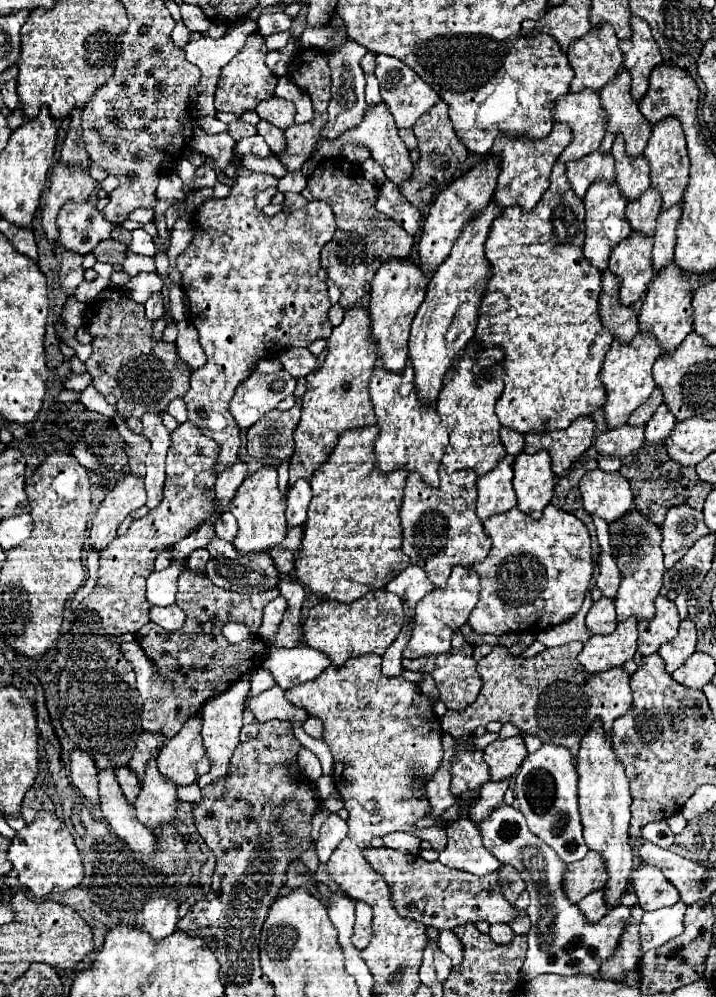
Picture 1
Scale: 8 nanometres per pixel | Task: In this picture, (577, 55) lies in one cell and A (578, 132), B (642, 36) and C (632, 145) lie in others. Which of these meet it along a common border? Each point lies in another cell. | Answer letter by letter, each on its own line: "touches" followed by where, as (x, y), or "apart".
A: touches (584, 89)
B: touches (622, 54)
C: touches (610, 81)

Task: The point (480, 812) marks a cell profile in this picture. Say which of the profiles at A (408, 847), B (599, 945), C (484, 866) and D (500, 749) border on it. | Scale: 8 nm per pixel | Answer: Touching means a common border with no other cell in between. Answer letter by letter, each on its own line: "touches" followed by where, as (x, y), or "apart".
A: apart
B: touches (489, 814)
C: touches (472, 819)
D: touches (499, 780)

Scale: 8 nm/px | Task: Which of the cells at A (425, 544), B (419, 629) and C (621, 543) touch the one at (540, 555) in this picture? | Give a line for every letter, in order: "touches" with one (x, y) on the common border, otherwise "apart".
A: touches (489, 548)
B: touches (478, 593)
C: apart

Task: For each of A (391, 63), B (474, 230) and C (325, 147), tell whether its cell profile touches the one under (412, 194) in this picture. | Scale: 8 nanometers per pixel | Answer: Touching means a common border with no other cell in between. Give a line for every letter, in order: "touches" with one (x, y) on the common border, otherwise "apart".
A: touches (425, 112)
B: apart
C: touches (409, 176)

